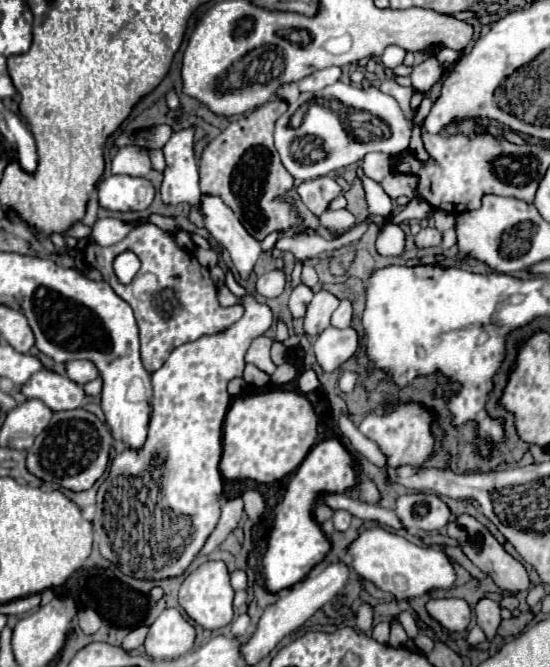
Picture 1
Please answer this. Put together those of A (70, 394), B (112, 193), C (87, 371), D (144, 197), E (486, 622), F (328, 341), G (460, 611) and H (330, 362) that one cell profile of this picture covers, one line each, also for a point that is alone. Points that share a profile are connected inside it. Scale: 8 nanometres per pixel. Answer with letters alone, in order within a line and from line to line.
A
B D
C
E
F H
G

